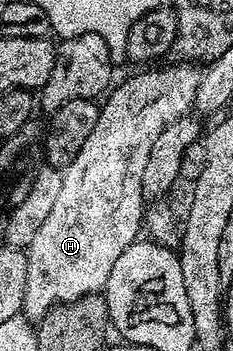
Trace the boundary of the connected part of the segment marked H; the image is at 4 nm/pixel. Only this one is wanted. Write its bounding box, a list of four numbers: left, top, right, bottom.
[23,65,203,321]

